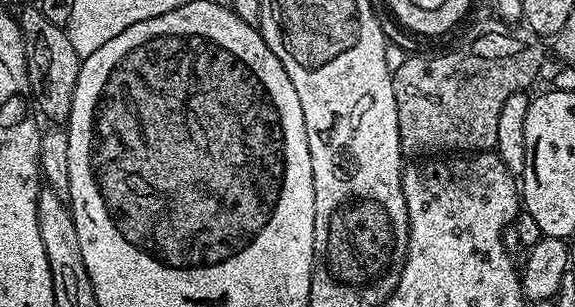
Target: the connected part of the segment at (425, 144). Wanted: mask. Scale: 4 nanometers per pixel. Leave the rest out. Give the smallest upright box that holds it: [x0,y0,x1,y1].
[391,27,543,155]

